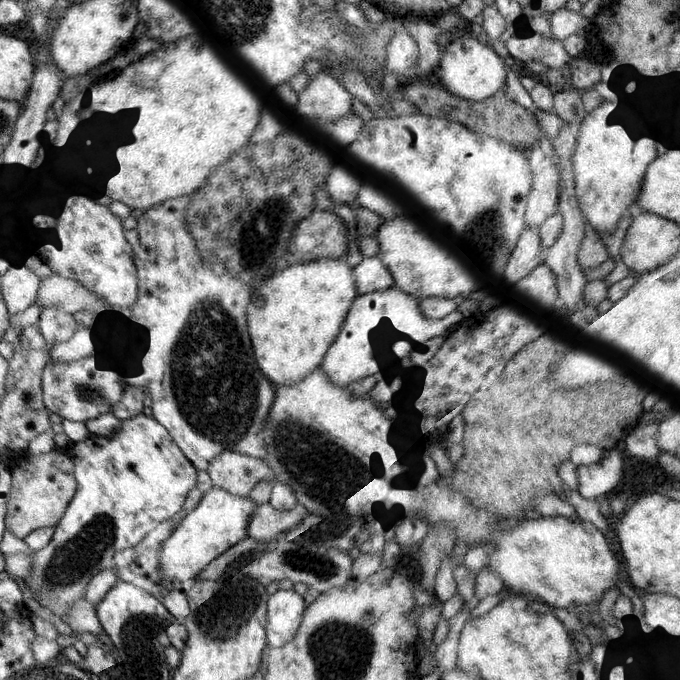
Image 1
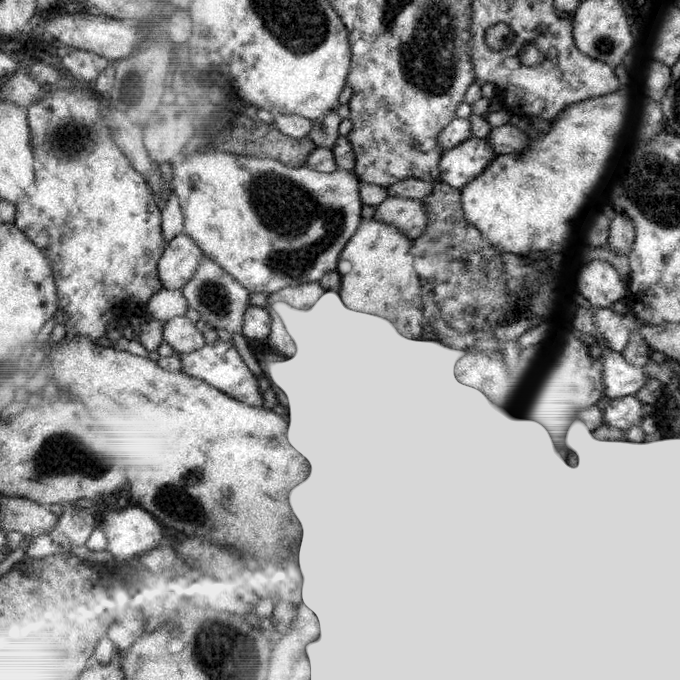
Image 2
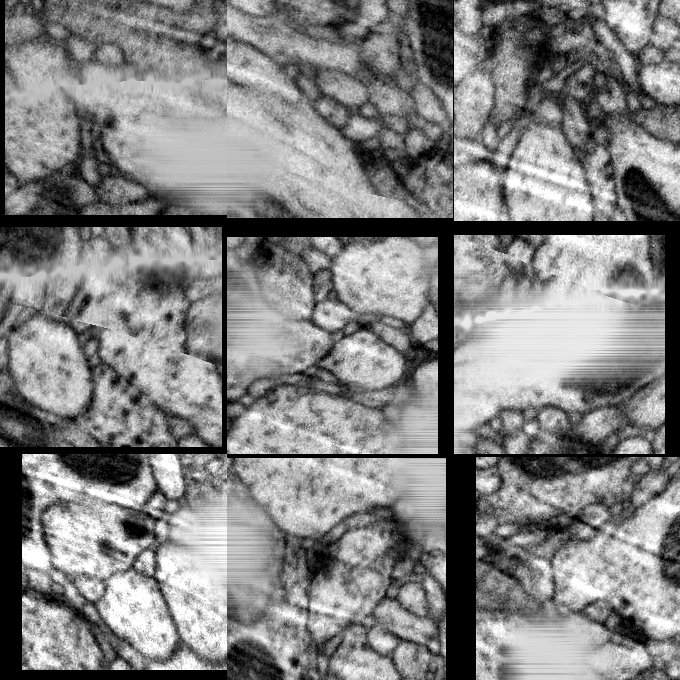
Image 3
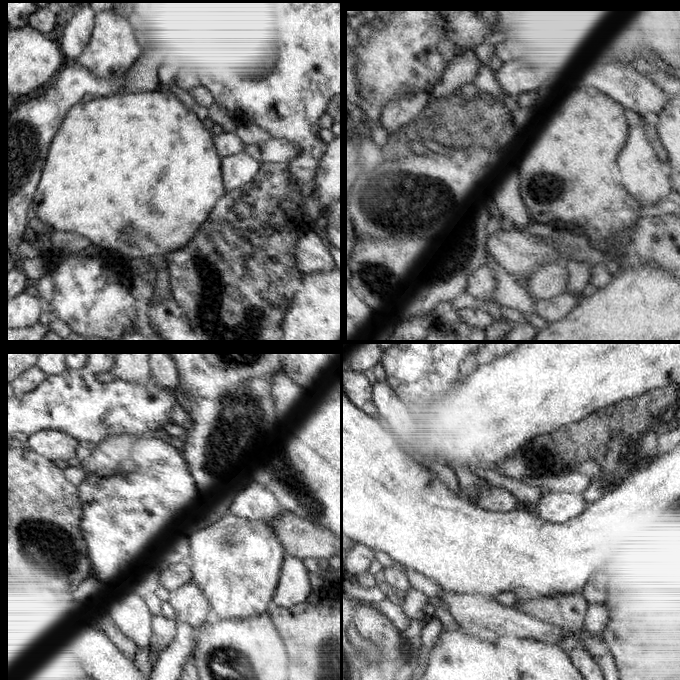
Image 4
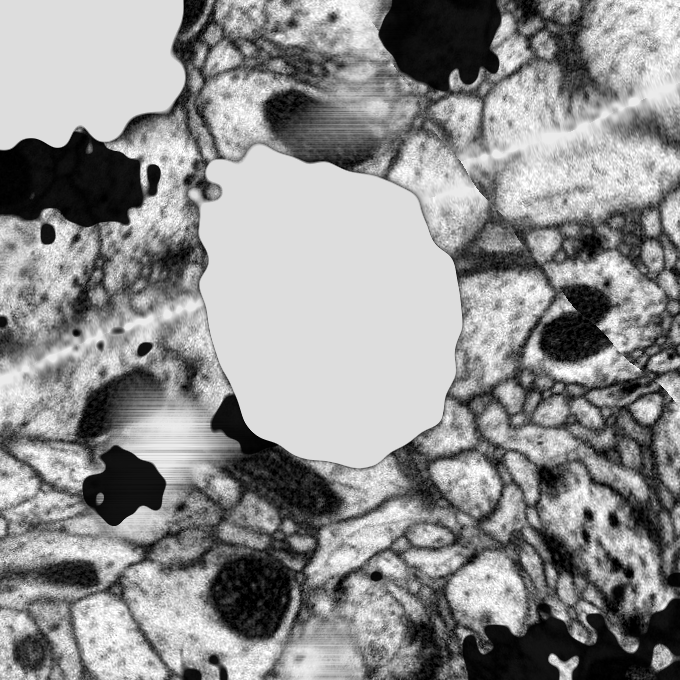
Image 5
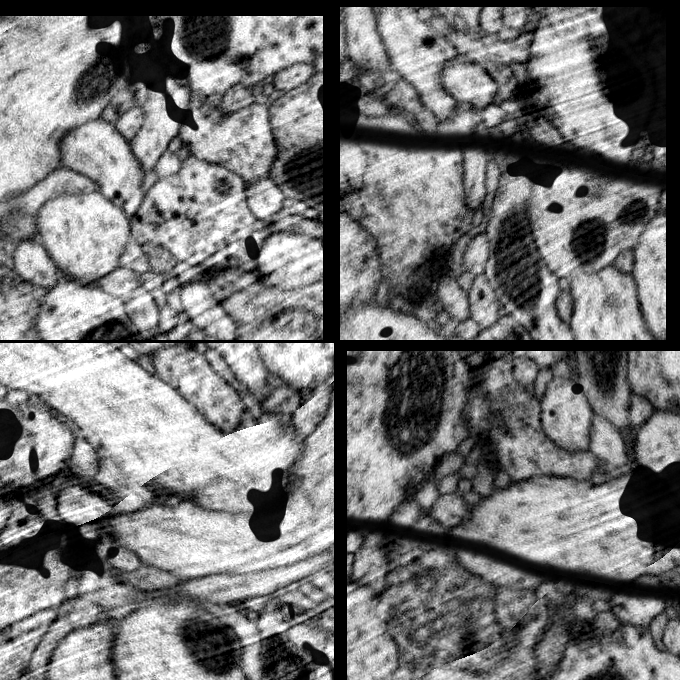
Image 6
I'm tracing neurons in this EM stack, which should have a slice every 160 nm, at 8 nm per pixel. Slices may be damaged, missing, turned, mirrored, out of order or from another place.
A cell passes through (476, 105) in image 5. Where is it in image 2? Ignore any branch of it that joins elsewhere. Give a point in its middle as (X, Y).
(410, 215)

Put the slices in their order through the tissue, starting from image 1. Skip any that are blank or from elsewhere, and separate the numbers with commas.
1, 3, 4, 6, 2, 5

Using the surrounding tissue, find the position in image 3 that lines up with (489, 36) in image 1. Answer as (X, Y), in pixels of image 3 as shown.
(676, 51)

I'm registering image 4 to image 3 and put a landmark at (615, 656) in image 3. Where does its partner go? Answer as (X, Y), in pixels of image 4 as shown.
(317, 144)

